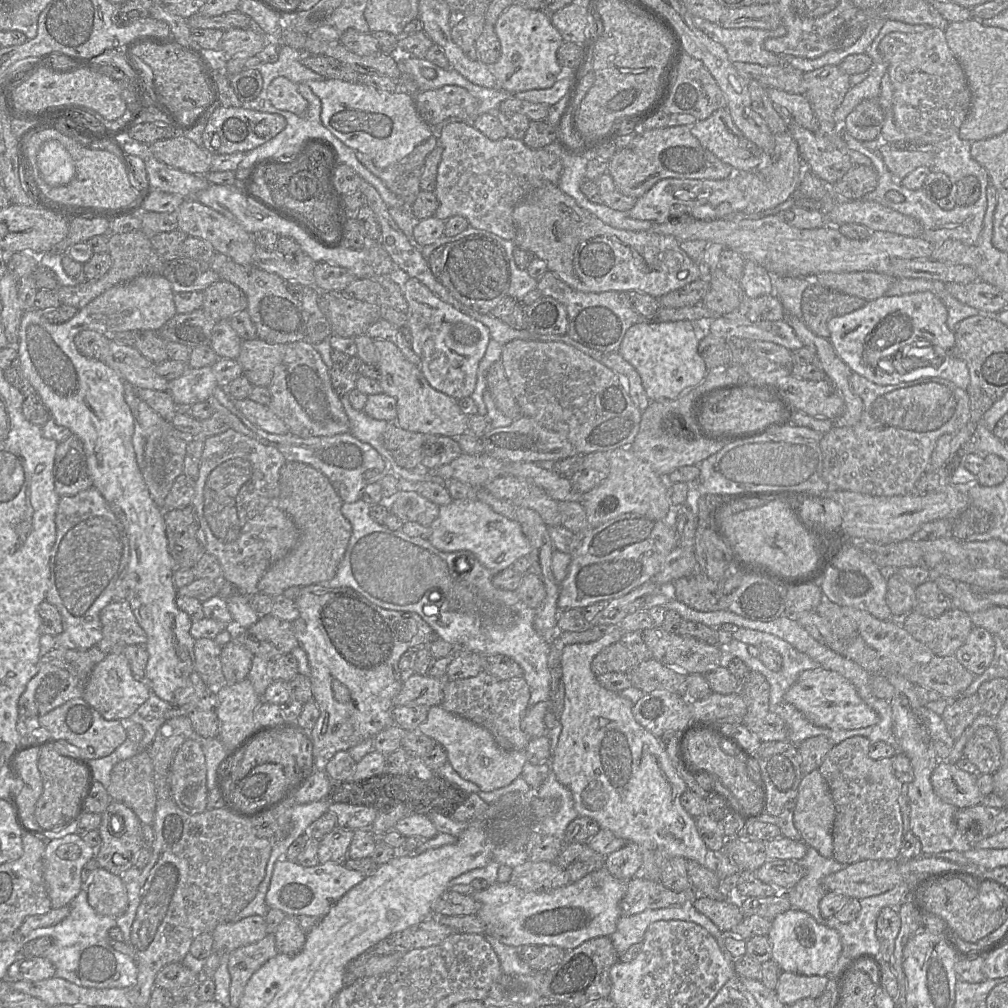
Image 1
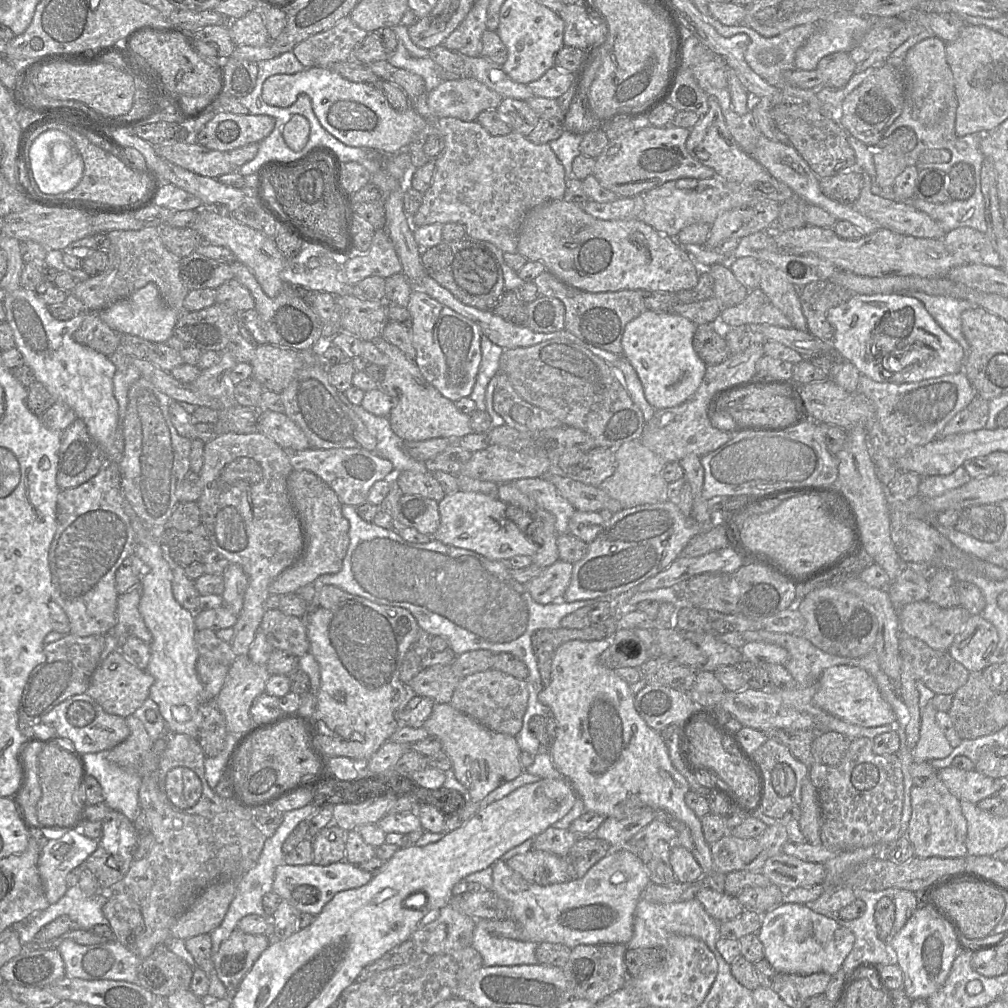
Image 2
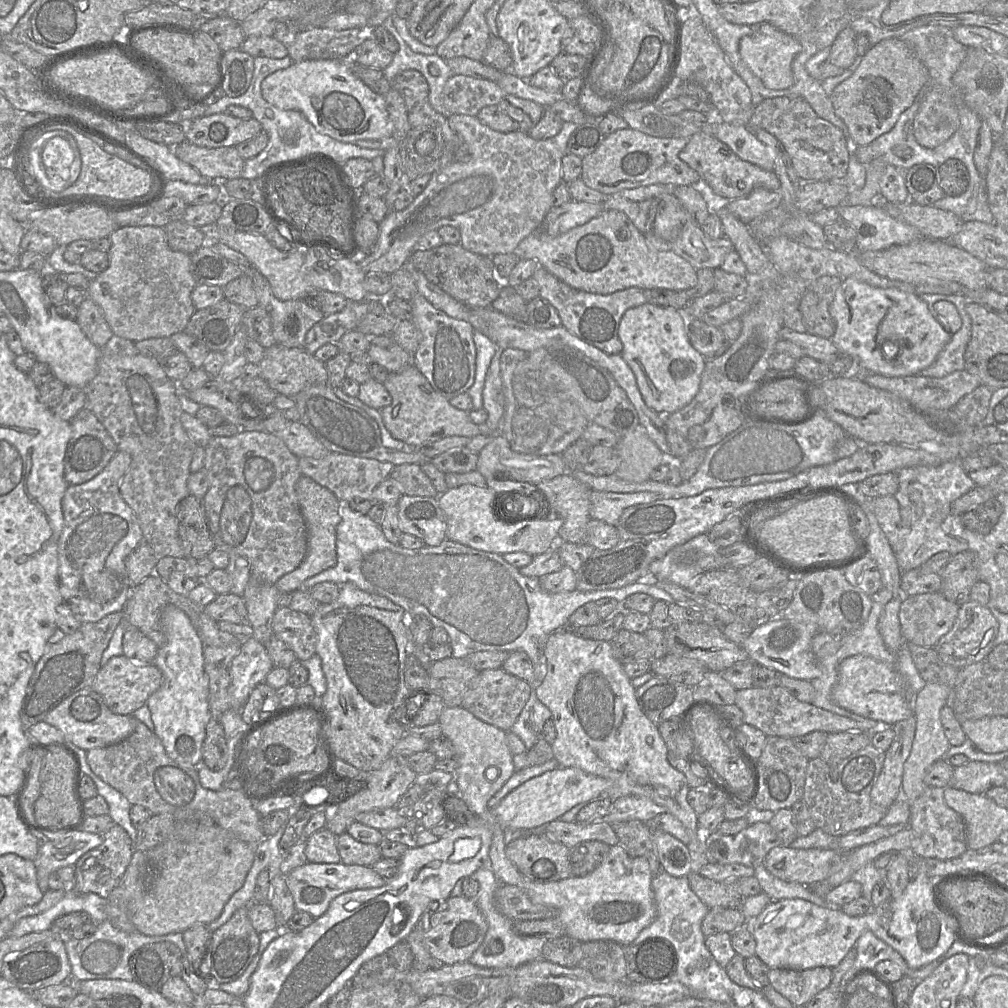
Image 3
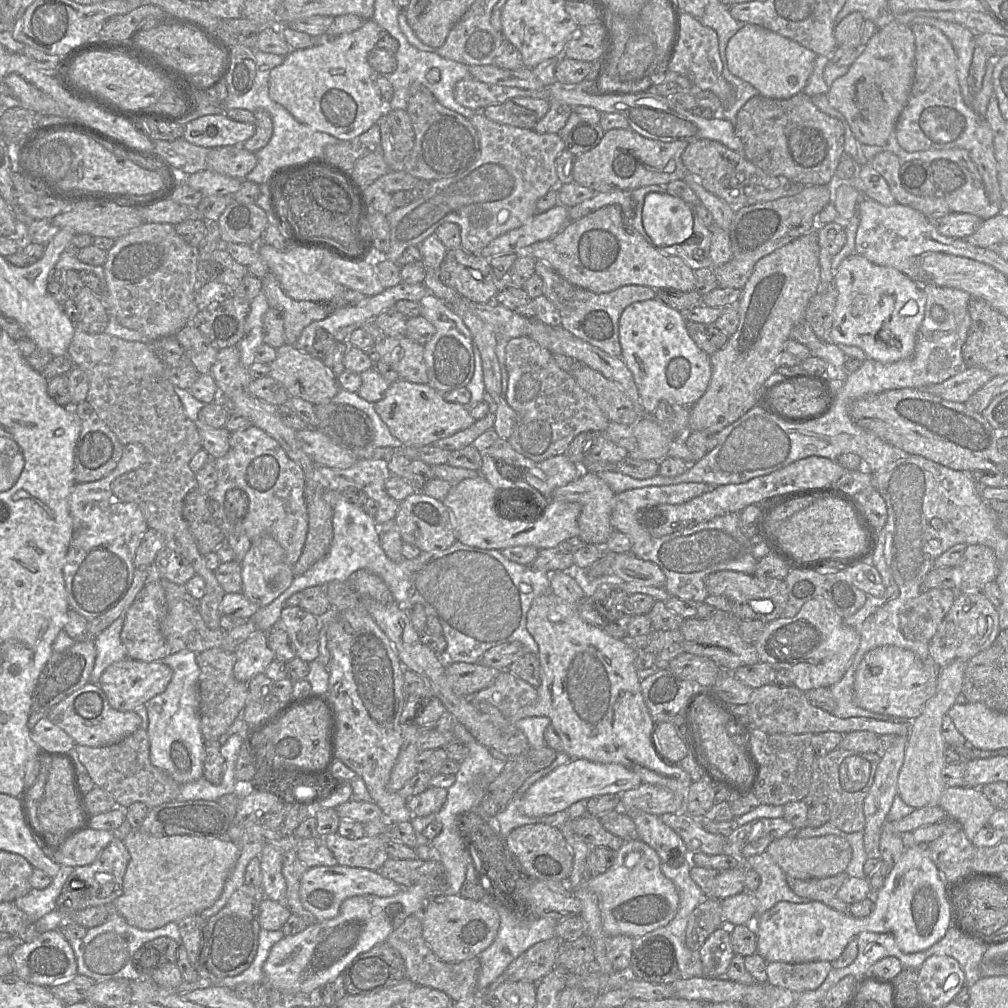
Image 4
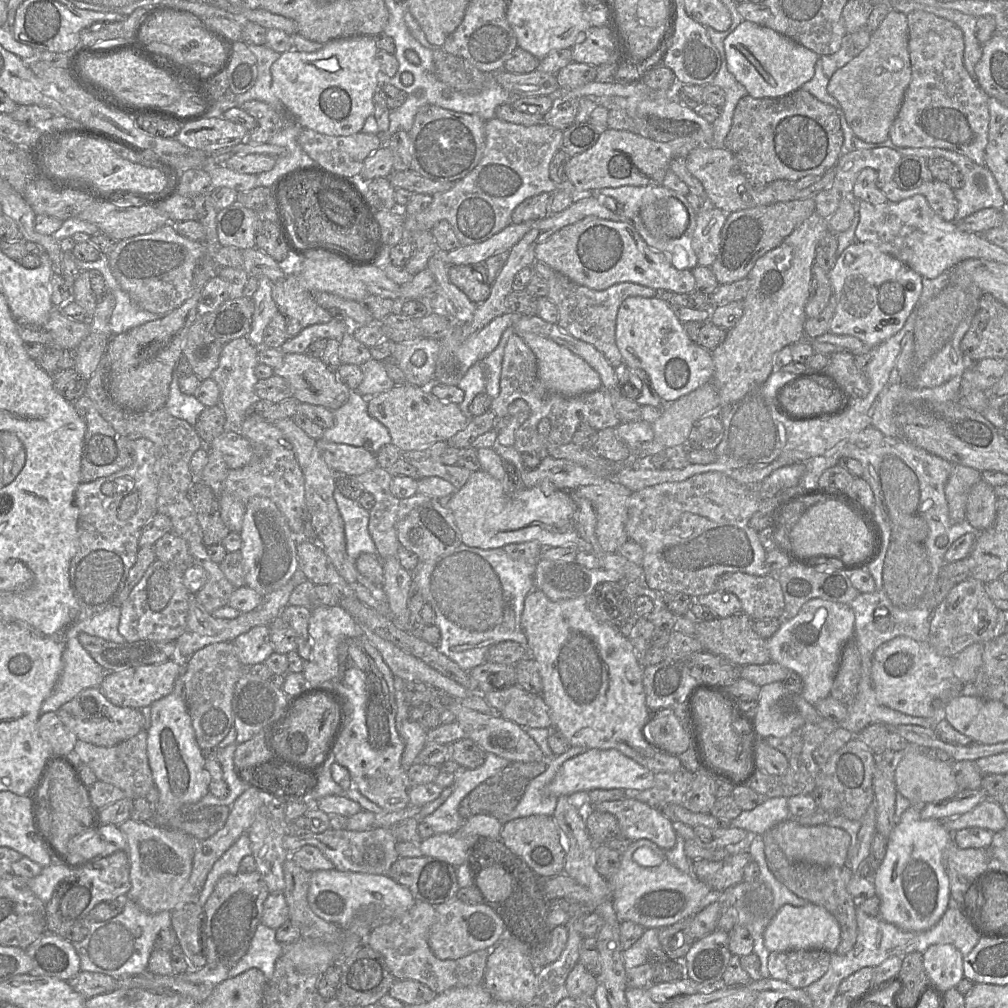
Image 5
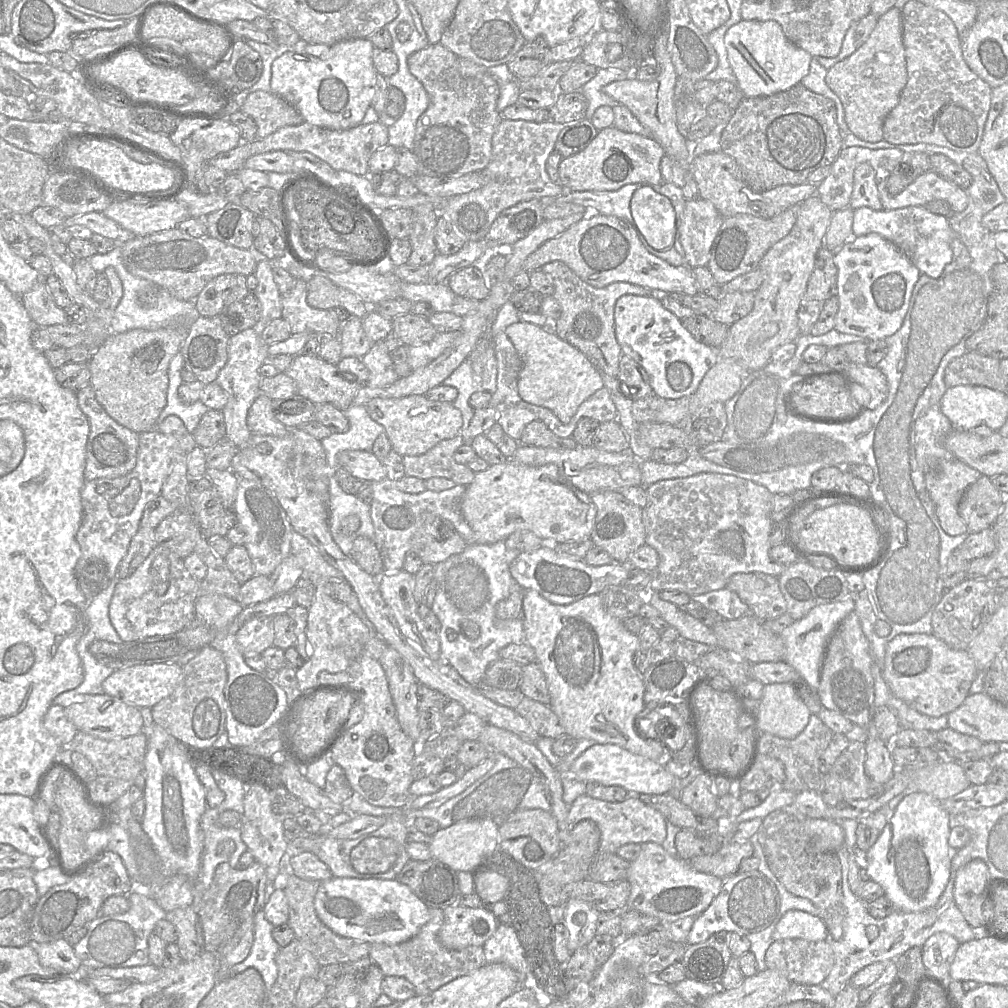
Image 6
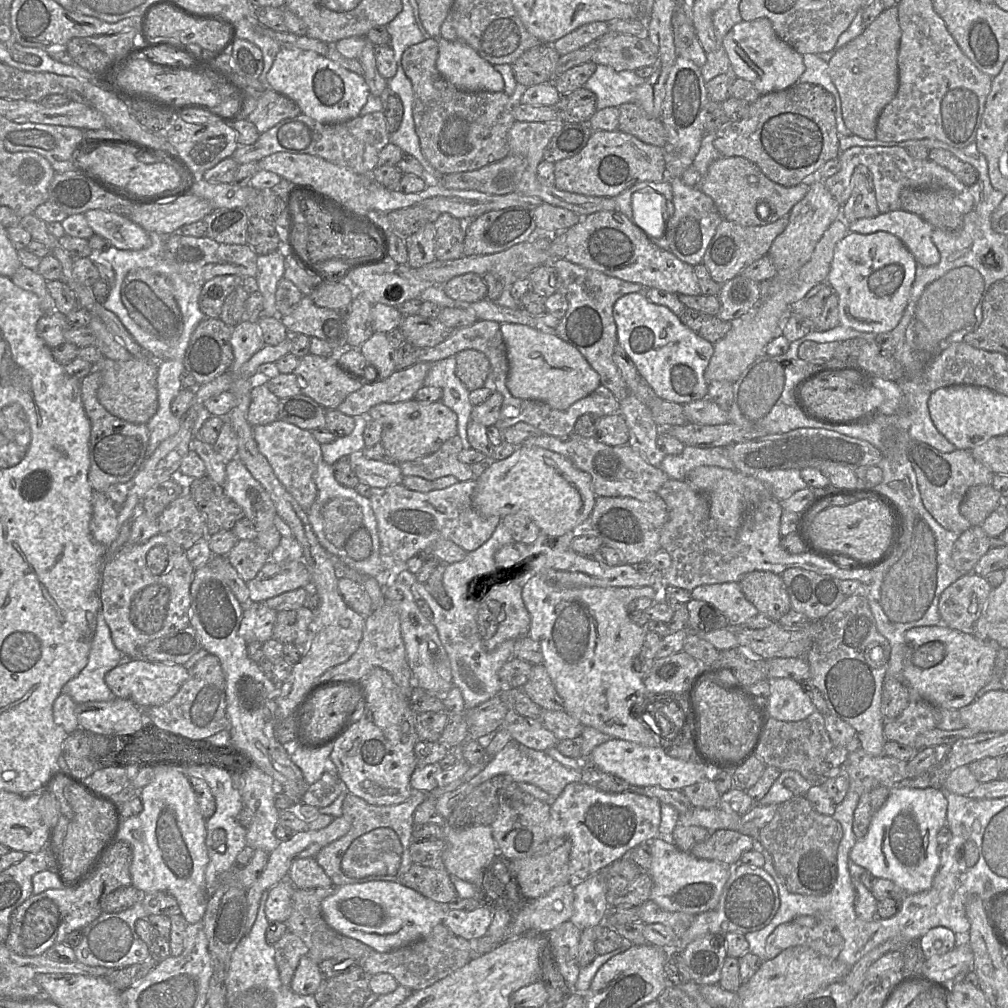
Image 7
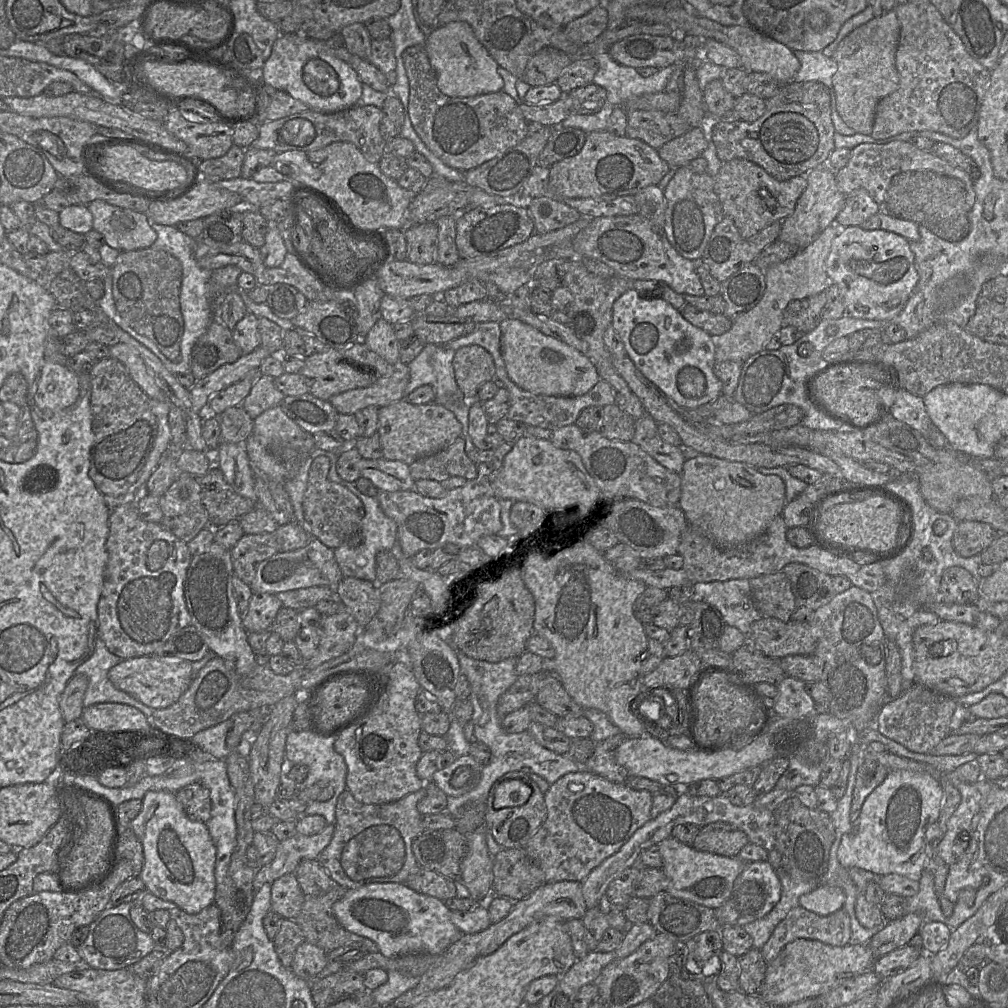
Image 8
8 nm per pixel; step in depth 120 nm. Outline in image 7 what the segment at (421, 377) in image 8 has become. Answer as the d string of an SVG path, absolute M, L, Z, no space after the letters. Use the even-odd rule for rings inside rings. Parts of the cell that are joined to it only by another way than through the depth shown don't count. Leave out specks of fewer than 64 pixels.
M456 357L433 362L425 377L424 386L440 387L443 390L441 402L458 416L457 435L462 440L463 448L471 448L467 427L474 406L469 399L470 391L456 376Z

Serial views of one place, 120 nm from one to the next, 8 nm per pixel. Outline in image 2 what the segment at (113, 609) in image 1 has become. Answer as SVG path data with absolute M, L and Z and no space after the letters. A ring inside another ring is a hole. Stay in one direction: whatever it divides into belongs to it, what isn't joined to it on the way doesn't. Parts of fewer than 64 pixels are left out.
M134 587L125 594L119 595L116 611L117 623L112 630L119 644L129 637L140 638L149 645L152 642L152 634L139 611L140 599L139 587Z

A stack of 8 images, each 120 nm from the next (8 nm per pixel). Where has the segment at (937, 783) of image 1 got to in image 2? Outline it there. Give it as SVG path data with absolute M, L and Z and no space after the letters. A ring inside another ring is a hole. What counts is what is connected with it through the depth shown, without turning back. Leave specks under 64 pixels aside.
M949 766L938 770L938 778L960 801L977 804L995 794L994 779L976 769L968 771Z

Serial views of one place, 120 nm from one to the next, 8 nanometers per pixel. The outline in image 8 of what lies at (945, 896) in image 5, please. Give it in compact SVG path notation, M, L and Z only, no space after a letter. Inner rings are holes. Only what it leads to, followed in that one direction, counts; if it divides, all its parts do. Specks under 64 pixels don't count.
M906 770L889 771L884 781L864 801L856 826L842 836L837 850L839 862L846 869L858 867L880 876L896 873L919 881L928 859L925 830L937 822L942 802L943 788L937 776Z

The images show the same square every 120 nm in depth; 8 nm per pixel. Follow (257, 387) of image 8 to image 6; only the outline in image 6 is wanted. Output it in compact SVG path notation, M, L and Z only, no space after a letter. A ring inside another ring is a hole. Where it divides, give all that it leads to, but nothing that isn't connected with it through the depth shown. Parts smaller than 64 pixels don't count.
M260 393L251 405L247 425L252 435L282 437L287 434L289 429L273 417L271 402L272 399Z

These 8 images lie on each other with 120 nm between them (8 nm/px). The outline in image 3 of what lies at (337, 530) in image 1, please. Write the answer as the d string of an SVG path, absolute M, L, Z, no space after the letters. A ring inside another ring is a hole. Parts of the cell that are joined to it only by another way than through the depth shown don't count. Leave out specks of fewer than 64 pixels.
M302 475L295 484L295 492L307 527L307 554L296 569L283 575L274 584L282 593L299 590L305 580L334 567L337 563L336 529L341 520L340 500L329 489L305 475Z

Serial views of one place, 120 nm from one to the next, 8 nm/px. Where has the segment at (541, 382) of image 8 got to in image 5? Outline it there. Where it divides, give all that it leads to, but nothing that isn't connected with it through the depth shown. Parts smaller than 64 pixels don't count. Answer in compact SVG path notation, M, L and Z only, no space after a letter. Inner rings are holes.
M516 333L535 354L537 359L537 378L548 392L558 393L565 397L575 397L602 389L599 374L585 360L568 348L533 333Z

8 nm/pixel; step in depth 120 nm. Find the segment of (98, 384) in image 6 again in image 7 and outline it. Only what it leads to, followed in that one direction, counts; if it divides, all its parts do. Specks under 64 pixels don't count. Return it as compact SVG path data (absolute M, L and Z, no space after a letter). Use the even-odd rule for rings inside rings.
M151 356L128 361L114 361L103 357L95 368L100 372L101 384L97 397L100 404L114 416L134 424L147 424L158 410L158 362Z

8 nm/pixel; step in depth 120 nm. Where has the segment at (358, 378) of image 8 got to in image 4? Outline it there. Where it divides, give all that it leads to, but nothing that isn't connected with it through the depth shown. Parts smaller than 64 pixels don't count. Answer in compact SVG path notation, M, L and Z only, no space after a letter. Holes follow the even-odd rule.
M284 344L276 350L276 358L269 364L269 369L269 376L281 383L290 397L300 398L315 406L331 402L340 390L337 378L329 372L322 360L290 344Z

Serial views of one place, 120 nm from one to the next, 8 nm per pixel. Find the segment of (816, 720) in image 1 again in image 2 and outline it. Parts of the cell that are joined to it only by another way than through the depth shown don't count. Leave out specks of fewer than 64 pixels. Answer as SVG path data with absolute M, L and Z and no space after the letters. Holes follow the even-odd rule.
M836 665L821 674L814 704L823 711L849 724L862 727L894 725L896 717L890 705L883 699L872 676L865 670L851 665Z

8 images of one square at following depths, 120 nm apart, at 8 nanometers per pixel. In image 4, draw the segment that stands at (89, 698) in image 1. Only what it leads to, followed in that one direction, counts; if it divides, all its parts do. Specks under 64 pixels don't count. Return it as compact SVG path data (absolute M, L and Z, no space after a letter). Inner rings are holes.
M130 658L117 661L102 673L99 686L109 704L119 711L134 711L167 688L173 676L172 669L162 661L139 661Z

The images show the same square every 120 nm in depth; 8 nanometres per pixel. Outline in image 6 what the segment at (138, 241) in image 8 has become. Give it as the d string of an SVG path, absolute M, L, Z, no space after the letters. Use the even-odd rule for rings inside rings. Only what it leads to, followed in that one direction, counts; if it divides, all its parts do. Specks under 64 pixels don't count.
M89 212L73 217L66 217L64 226L69 227L73 225L84 226L90 229L93 234L110 238L116 243L126 243L136 237L132 232L119 226L102 212Z

